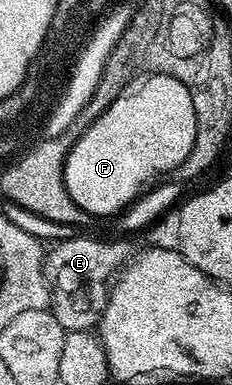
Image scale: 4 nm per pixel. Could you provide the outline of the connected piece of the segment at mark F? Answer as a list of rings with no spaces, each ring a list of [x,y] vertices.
[[[170,72],[154,74],[143,86],[137,86],[95,118],[66,157],[64,184],[72,200],[92,216],[117,215],[125,210],[143,193],[147,183],[169,175],[169,170],[177,171],[184,156],[192,152],[196,108],[191,87],[176,80]]]

